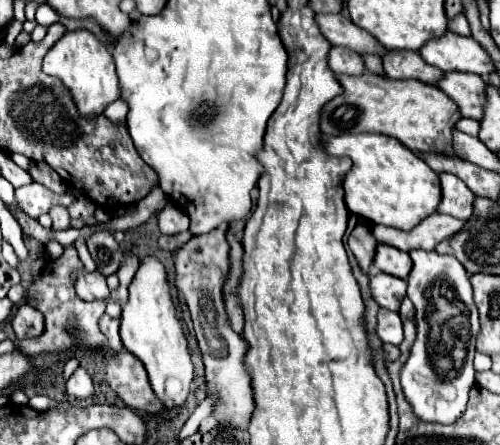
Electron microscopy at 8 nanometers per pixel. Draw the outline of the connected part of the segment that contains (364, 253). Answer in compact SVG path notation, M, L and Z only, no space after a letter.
M359 223L353 233L349 235L349 249L353 251L359 267L363 273L369 273L371 265L373 265L373 257L375 257L375 249L377 249L377 243L371 235L371 227Z

